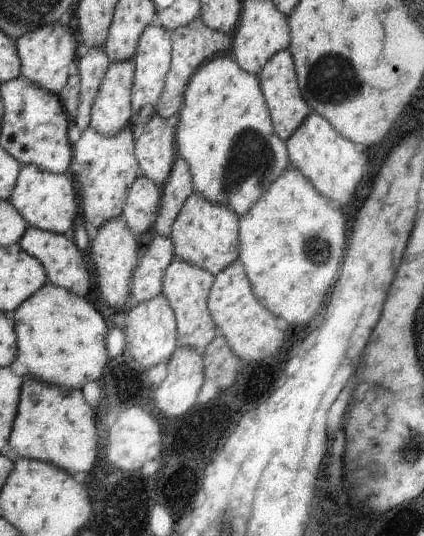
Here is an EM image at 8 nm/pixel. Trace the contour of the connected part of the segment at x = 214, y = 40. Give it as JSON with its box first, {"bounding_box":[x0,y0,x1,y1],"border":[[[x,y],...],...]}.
{"bounding_box":[157,17,233,121],"border":[[[201,17],[196,18],[190,25],[177,29],[173,32],[172,36],[173,58],[171,61],[171,71],[168,72],[167,85],[159,99],[157,114],[169,121],[176,121],[182,112],[185,93],[188,84],[191,83],[190,79],[196,73],[196,67],[192,63],[200,65],[200,63],[204,63],[208,59],[214,59],[214,55],[218,55],[218,53],[226,55],[226,51],[233,47],[233,39],[230,39],[228,34],[214,31],[211,27],[208,27]]]}

